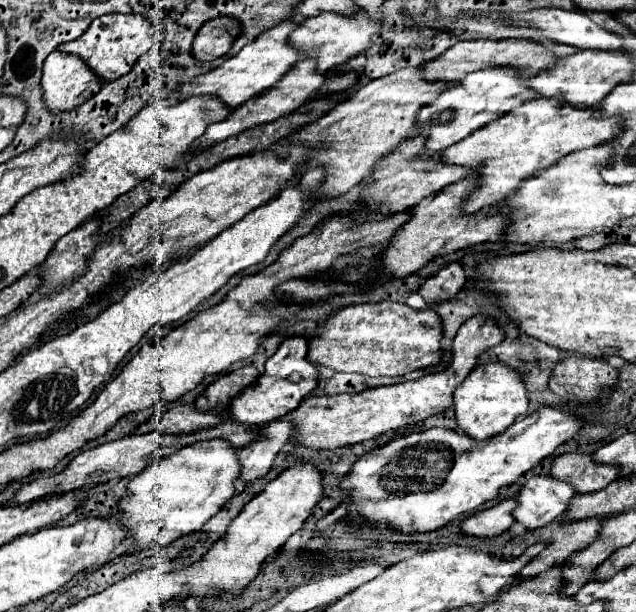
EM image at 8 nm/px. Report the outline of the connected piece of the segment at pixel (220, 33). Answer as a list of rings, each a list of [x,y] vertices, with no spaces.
[[[229,17],[203,23],[193,41],[193,59],[199,63],[209,63],[223,57],[233,45],[239,31],[239,23]]]

